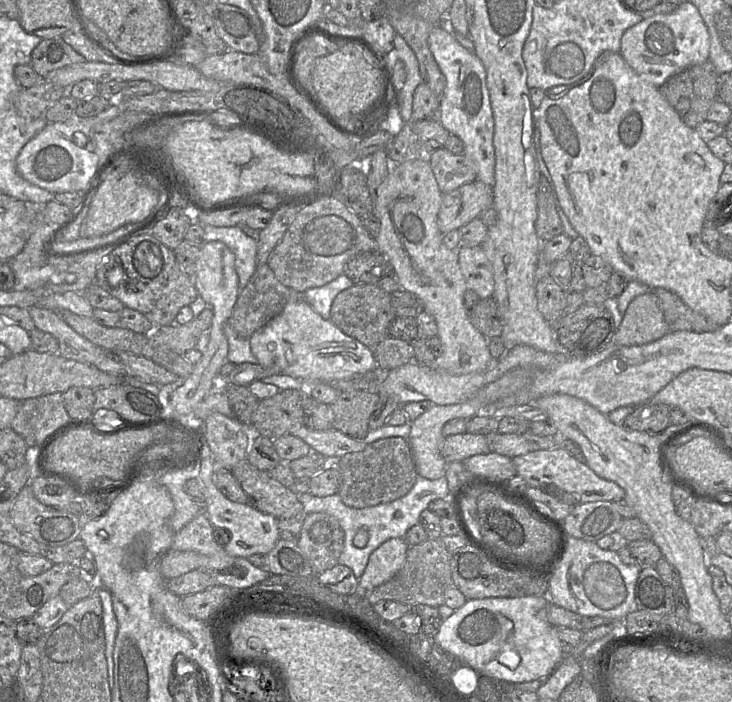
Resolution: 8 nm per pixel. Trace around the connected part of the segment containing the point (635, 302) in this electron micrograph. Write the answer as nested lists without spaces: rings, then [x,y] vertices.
[[[653,291],[636,296],[628,305],[613,342],[620,346],[644,345],[669,331]]]

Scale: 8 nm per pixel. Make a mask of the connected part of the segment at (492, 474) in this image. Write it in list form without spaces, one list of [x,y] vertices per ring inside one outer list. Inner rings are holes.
[[[496,452],[478,454],[463,461],[467,471],[473,475],[470,479],[476,482],[506,482],[516,475],[512,458]]]

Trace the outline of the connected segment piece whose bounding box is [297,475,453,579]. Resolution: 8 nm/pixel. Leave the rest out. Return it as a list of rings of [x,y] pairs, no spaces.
[[[417,475],[413,487],[405,496],[362,509],[346,506],[338,494],[317,497],[308,492],[297,495],[297,498],[304,508],[304,514],[324,512],[337,519],[344,533],[344,546],[338,564],[351,569],[354,576],[359,579],[369,556],[376,548],[388,539],[403,538],[408,529],[418,523],[421,512],[426,510],[432,501],[444,498],[452,500],[453,495],[450,496],[448,482],[444,475],[435,480]]]

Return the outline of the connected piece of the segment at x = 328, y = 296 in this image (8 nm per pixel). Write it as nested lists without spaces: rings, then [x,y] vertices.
[[[343,273],[323,286],[309,288],[304,291],[303,300],[320,316],[329,320],[331,305],[337,294],[353,285],[352,280]]]

